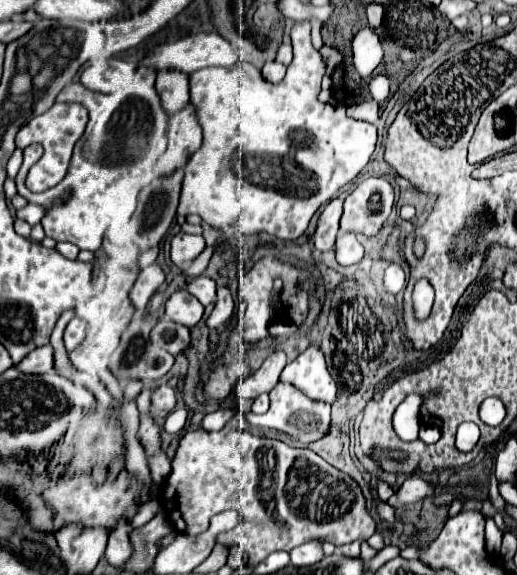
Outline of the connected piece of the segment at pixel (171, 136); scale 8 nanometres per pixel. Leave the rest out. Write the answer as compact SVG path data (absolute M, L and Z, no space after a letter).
M186 103L184 109L174 113L168 123L168 149L158 159L158 175L168 175L186 165L190 155L198 151L202 143L202 127L196 115L196 107Z

